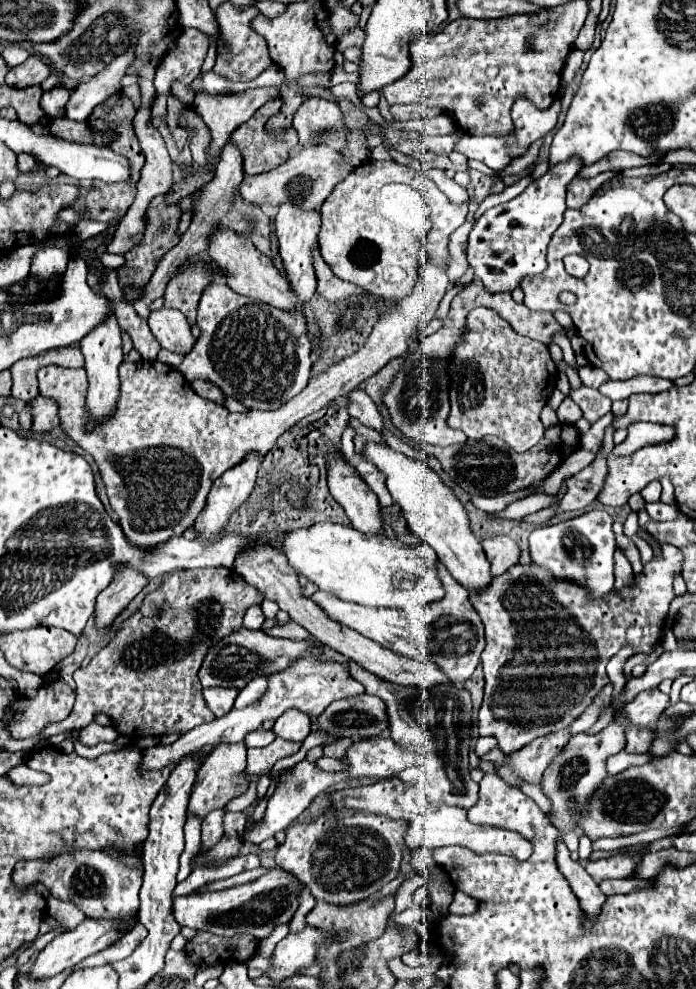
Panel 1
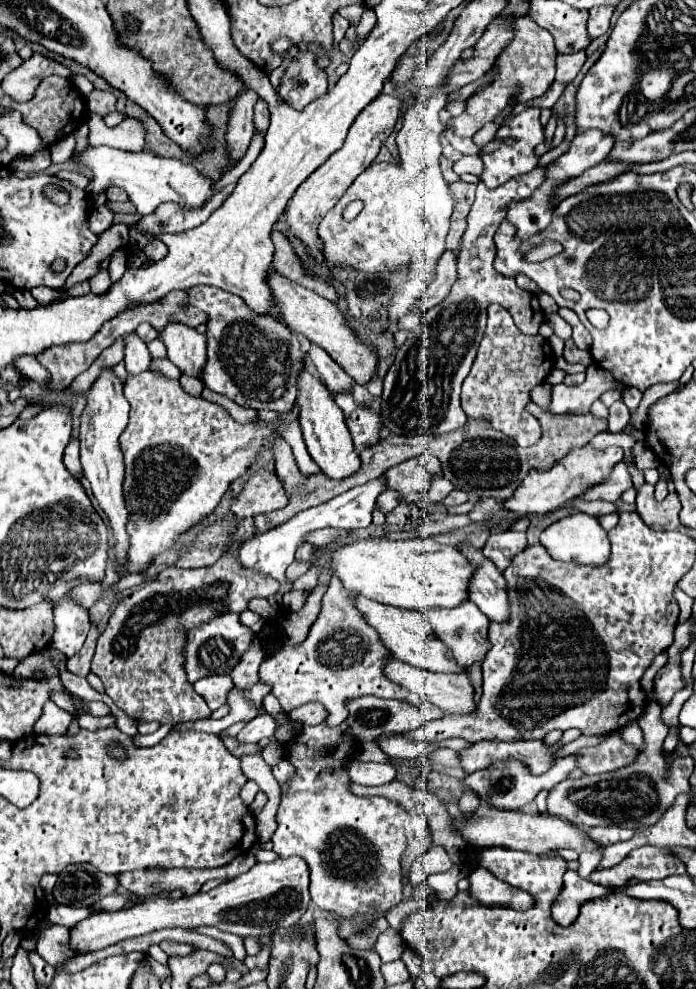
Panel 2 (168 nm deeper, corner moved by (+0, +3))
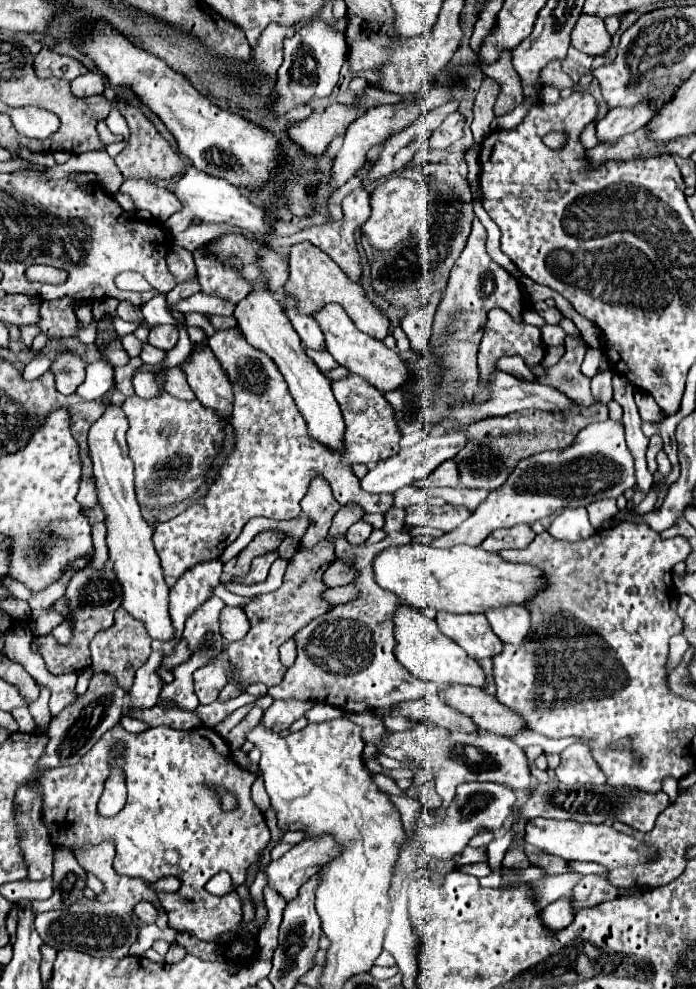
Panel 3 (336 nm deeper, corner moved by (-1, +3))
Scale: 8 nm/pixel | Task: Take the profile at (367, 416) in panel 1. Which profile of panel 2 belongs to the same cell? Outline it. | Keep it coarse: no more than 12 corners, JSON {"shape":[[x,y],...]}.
{"shape":[[325,350],[309,356],[331,394],[353,388],[355,380]]}

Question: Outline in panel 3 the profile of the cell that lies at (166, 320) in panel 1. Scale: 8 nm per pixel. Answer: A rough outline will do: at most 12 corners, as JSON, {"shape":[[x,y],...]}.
{"shape":[[208,346],[180,368],[204,408],[232,416],[234,390]]}

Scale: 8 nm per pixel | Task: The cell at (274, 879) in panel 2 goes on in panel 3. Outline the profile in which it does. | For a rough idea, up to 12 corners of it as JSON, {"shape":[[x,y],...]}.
{"shape":[[330,834],[296,844],[266,868],[290,902],[298,888],[340,854]]}

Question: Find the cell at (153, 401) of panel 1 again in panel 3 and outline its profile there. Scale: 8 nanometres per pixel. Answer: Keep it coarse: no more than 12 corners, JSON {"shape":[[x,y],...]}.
{"shape":[[168,392],[122,410],[138,502],[192,496],[228,420]]}

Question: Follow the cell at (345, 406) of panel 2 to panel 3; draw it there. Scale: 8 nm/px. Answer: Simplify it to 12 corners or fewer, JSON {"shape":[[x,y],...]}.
{"shape":[[304,350],[322,371],[339,366],[327,350]]}

